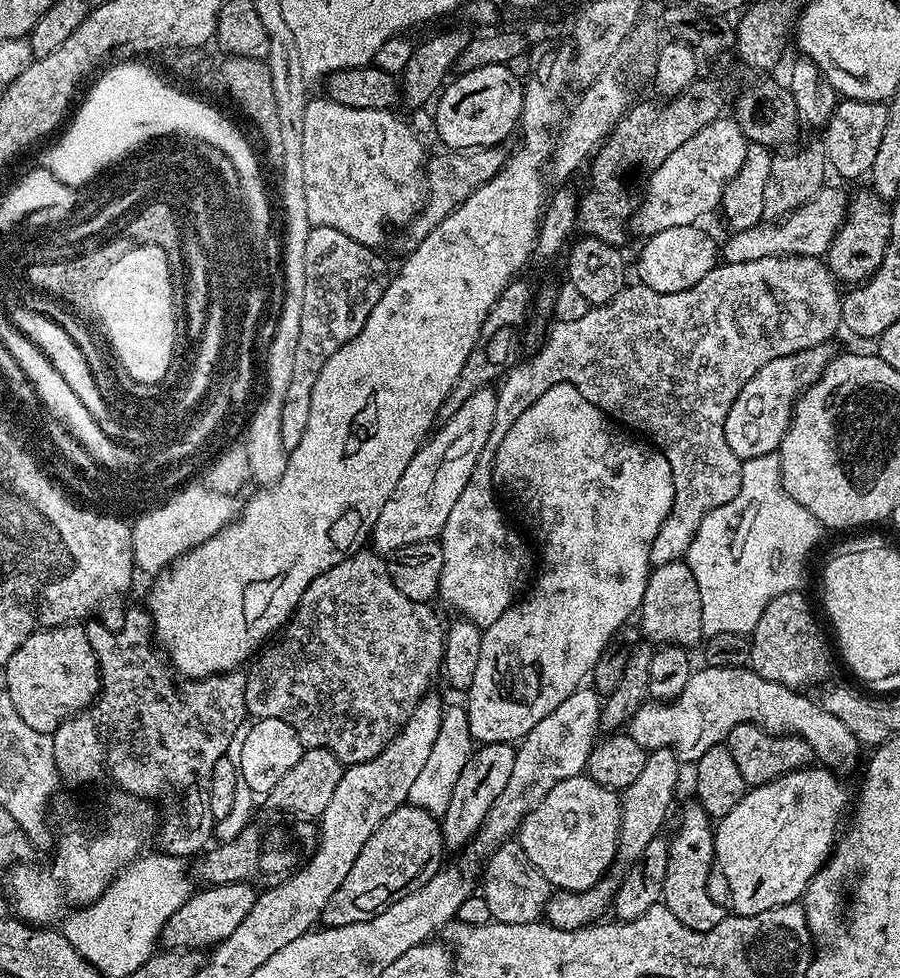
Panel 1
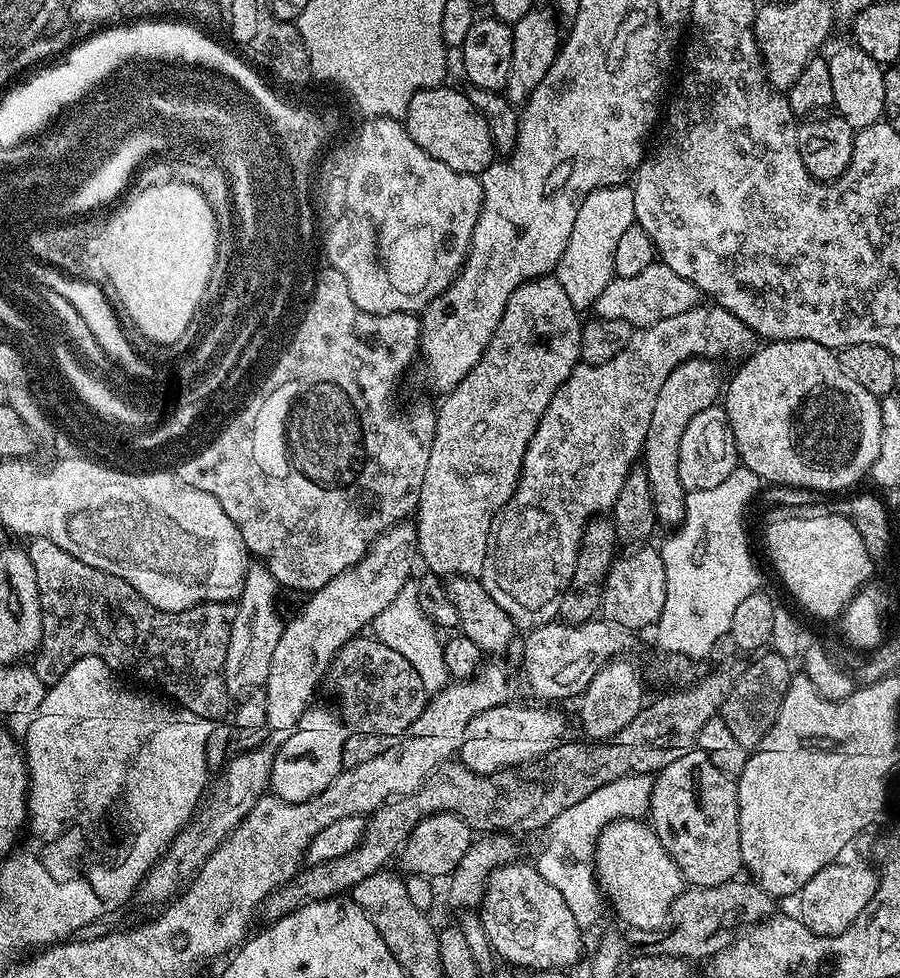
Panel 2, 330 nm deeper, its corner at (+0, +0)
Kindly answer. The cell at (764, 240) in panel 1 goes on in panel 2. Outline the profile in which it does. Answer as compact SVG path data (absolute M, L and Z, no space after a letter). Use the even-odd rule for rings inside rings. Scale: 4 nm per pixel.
M653 262L646 266L640 274L633 277L616 276L608 283L606 290L598 294L594 312L602 320L625 320L633 329L649 328L662 318L670 318L674 314L682 314L686 310L697 307L701 303L702 293L686 278L674 274L670 266L663 262Z

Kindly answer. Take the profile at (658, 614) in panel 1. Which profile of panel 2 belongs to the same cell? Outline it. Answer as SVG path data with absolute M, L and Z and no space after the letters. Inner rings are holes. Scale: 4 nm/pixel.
M688 360L679 364L670 374L670 378L662 382L662 390L658 390L654 414L650 414L650 430L646 430L642 453L642 467L646 478L650 480L650 494L654 498L657 525L679 526L684 523L686 493L682 478L678 478L678 446L682 442L682 434L686 434L686 426L690 426L690 418L713 407L721 395L722 380L720 384L720 372L716 367L710 360Z

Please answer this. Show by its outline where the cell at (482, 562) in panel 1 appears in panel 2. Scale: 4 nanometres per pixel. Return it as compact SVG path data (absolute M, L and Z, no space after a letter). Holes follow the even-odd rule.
M719 306L704 307L691 308L682 314L674 314L670 318L662 318L650 325L649 328L633 331L629 344L616 357L602 365L589 365L583 362L577 364L572 369L570 378L566 378L566 382L552 395L552 400L546 406L546 410L542 414L542 418L528 443L528 449L524 455L524 464L520 467L520 480L516 483L516 493L508 499L508 505L501 512L496 513L495 518L492 520L486 562L482 566L478 577L482 582L482 586L486 586L486 594L490 594L490 598L494 598L494 602L498 602L498 606L502 606L502 610L506 610L506 614L510 614L510 618L518 626L523 626L528 630L541 628L544 624L553 623L559 617L559 599L574 578L584 527L588 525L589 520L599 517L601 514L611 513L614 502L618 502L618 492L622 490L622 482L626 482L626 474L641 459L644 443L646 442L646 430L650 430L650 414L654 414L654 402L658 398L658 390L662 390L662 382L666 382L666 378L670 378L670 374L679 364L684 364L688 360L699 358L716 362L719 361L719 356L730 355L732 348L744 348L747 346L747 338L740 336L742 334L745 335L746 332L741 320L735 320L725 308Z

